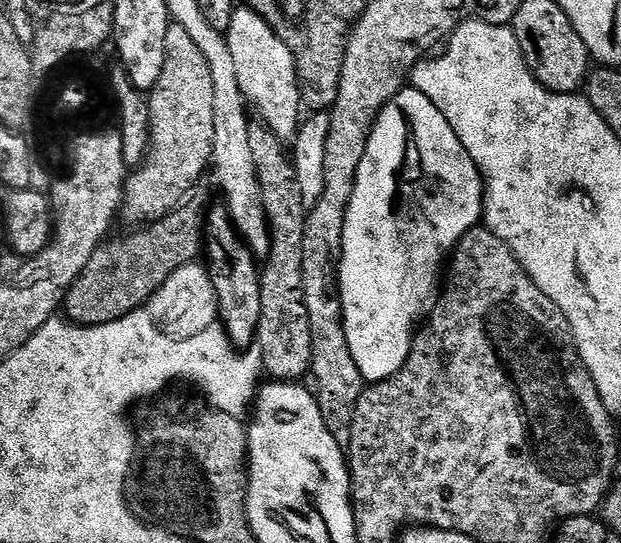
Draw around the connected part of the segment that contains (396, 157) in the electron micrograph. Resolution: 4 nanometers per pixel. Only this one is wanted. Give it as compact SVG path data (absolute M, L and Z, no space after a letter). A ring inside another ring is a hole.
M410 85L403 88L381 109L375 127L371 130L369 145L365 145L365 157L361 157L361 165L357 169L353 197L349 201L349 209L345 213L345 229L343 230L343 255L339 259L339 300L343 306L343 328L349 345L349 353L353 353L353 361L357 361L357 369L361 373L364 384L380 383L386 379L394 379L396 373L405 365L409 357L411 343L415 340L417 328L430 316L435 307L435 300L441 294L441 276L445 264L455 247L473 228L480 226L483 217L483 179L479 176L477 165L469 157L465 145L453 133L449 121L445 121L445 113L425 97L416 87Z

